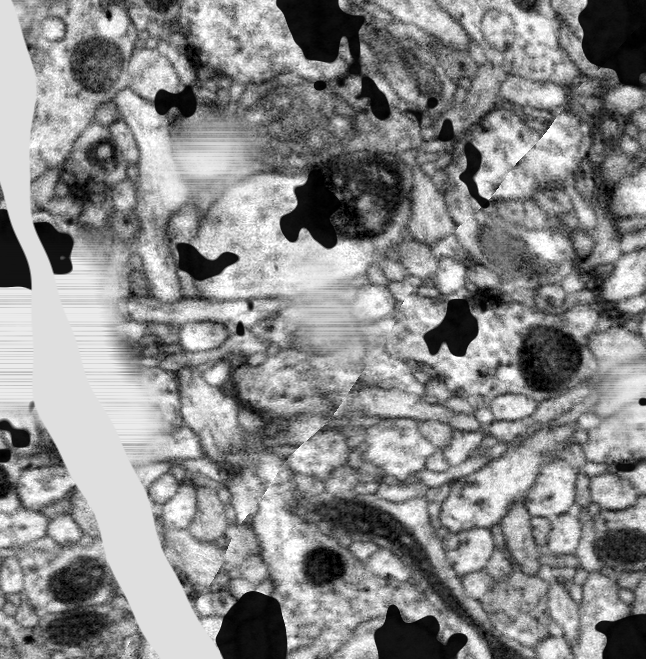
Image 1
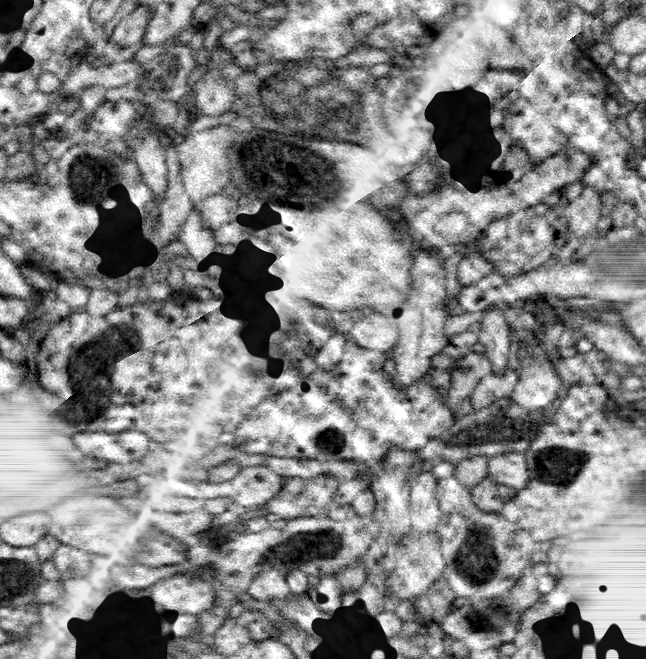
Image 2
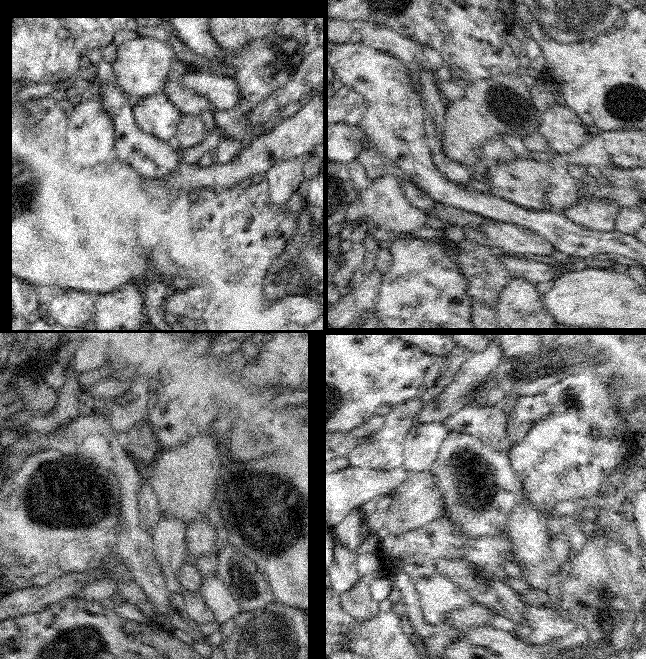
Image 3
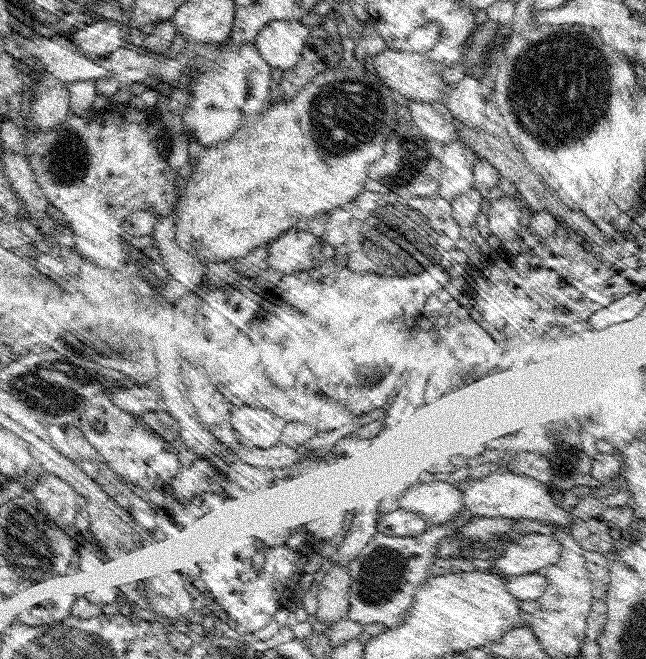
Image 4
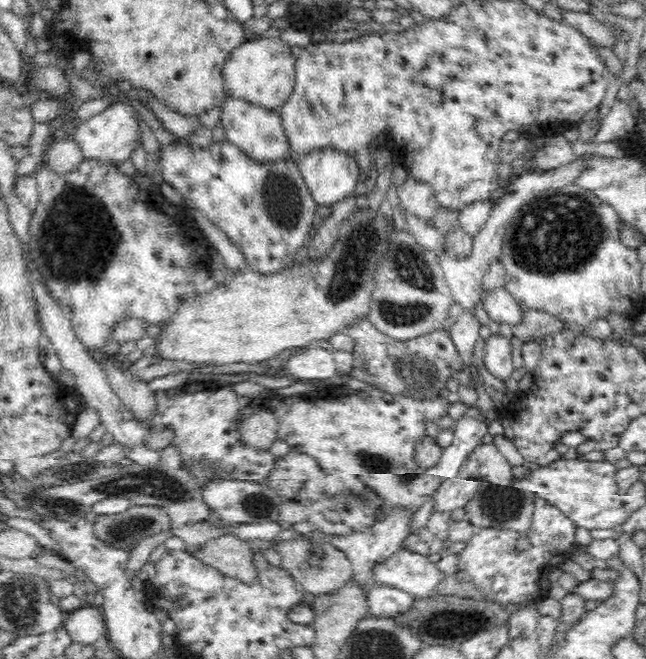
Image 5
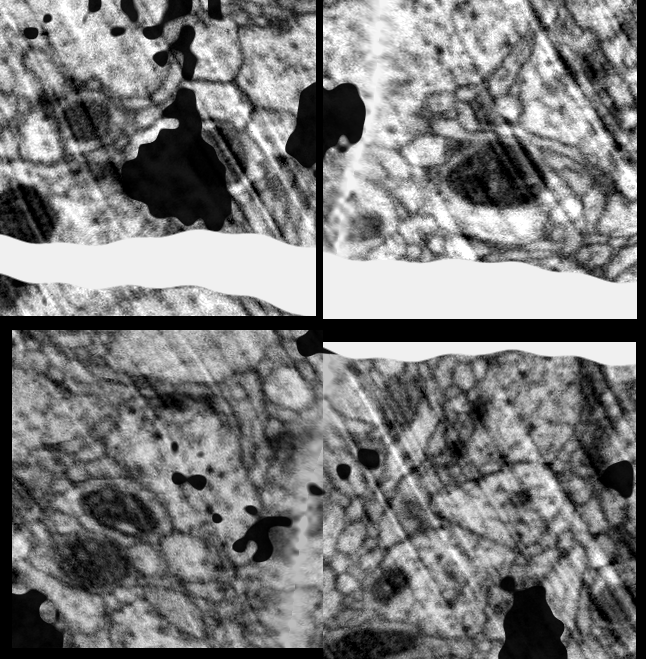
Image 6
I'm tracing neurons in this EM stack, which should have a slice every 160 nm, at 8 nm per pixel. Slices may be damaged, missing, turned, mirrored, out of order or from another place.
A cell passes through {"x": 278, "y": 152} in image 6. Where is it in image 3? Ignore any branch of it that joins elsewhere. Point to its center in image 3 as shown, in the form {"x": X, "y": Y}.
{"x": 90, "y": 137}

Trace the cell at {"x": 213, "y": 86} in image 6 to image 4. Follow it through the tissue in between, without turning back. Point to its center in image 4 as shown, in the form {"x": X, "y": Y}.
{"x": 210, "y": 17}

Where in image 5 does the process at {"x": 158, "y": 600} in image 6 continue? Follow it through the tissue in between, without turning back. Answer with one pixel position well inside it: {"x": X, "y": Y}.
{"x": 231, "y": 555}

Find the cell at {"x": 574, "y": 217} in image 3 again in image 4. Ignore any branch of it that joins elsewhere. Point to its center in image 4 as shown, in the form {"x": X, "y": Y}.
{"x": 435, "y": 502}

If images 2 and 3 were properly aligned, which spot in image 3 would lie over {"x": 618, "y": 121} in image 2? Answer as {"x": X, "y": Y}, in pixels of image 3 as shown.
{"x": 309, "y": 103}

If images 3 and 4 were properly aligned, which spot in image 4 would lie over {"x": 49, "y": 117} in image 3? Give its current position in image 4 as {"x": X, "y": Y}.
{"x": 313, "y": 23}

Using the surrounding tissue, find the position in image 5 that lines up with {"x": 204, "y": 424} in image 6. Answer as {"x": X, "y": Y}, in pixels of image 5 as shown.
{"x": 211, "y": 401}

